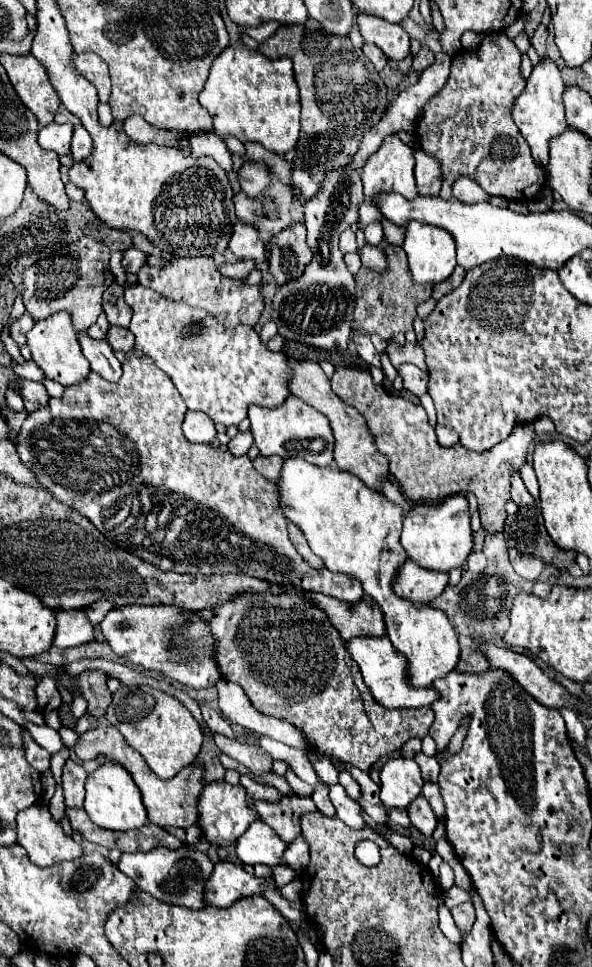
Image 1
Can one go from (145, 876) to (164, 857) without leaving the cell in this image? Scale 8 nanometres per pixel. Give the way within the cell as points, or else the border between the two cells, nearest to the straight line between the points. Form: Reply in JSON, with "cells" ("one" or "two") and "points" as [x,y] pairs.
{"cells":"one","points":[[153,866]]}

